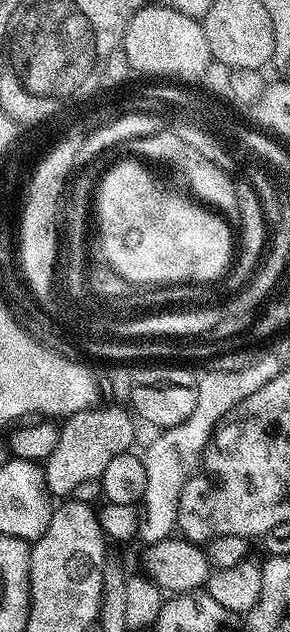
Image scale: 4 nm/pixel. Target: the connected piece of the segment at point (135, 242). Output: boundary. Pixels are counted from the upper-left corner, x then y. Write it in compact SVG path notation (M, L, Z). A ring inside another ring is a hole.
M123 159L117 165L112 165L104 173L104 178L100 181L100 186L96 189L94 196L94 206L100 211L100 227L103 233L104 253L107 253L108 260L115 265L120 273L130 277L133 286L148 285L153 281L156 287L168 287L171 281L212 281L215 277L220 277L223 273L229 272L232 263L232 225L229 224L221 214L197 203L195 200L187 199L183 201L180 197L175 197L172 193L160 193L160 185L156 182L156 177L151 173L149 166L139 159Z

